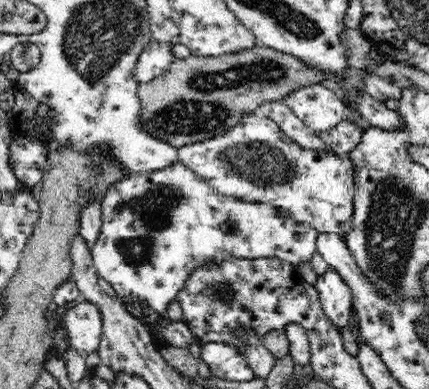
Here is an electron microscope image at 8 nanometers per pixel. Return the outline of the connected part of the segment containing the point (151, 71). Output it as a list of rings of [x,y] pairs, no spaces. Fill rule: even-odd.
[[[152,40],[138,56],[132,70],[136,82],[145,83],[165,72],[175,60],[169,43]]]

